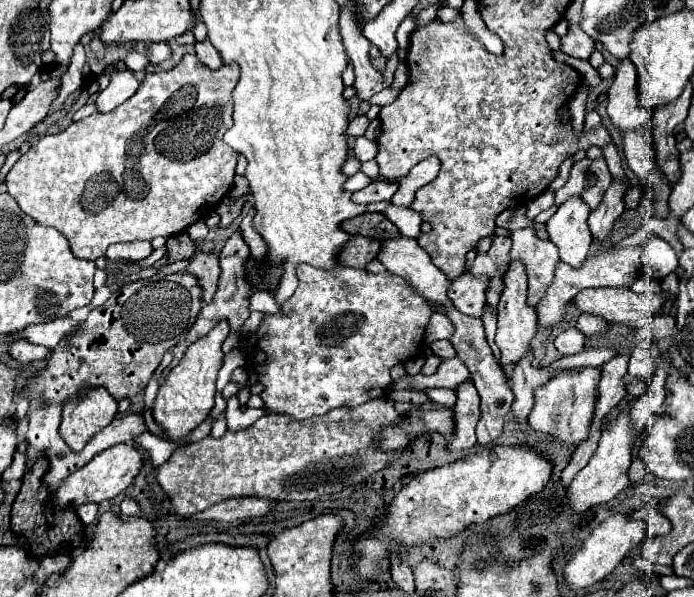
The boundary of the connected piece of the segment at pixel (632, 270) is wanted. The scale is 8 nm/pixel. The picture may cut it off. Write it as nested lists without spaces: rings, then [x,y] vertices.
[[[604,243],[594,255],[586,257],[582,267],[578,267],[578,269],[560,261],[554,271],[554,281],[550,283],[546,295],[542,297],[542,301],[536,307],[538,323],[542,327],[558,325],[566,313],[564,307],[580,289],[586,289],[586,287],[630,287],[642,275],[642,269],[644,269],[644,263],[642,263],[642,247],[640,245],[620,247],[614,243]]]

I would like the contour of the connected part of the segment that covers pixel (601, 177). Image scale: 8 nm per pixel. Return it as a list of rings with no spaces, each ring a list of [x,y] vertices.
[[[584,157],[578,163],[574,163],[569,180],[555,192],[554,205],[559,207],[566,199],[580,195],[590,205],[590,209],[596,209],[608,185],[610,185],[610,171],[606,167],[604,157],[598,159]]]

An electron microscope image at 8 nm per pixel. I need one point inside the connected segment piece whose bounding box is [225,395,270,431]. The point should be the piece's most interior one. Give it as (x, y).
(236, 419)

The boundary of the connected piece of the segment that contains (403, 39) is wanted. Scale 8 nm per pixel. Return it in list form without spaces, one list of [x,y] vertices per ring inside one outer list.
[[[410,15],[408,19],[404,19],[404,23],[398,27],[396,31],[396,41],[398,41],[398,57],[400,61],[406,61],[406,55],[408,55],[408,41],[410,41],[410,35],[412,31],[416,29],[416,23],[414,23],[414,15]]]

